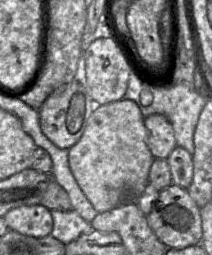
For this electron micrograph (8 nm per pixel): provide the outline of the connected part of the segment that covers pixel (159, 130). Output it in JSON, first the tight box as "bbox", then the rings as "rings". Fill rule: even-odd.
{"bbox":[144,114,177,159],"rings":[[[152,114],[144,119],[148,132],[148,147],[155,159],[167,159],[177,146],[170,121],[161,114]]]}

